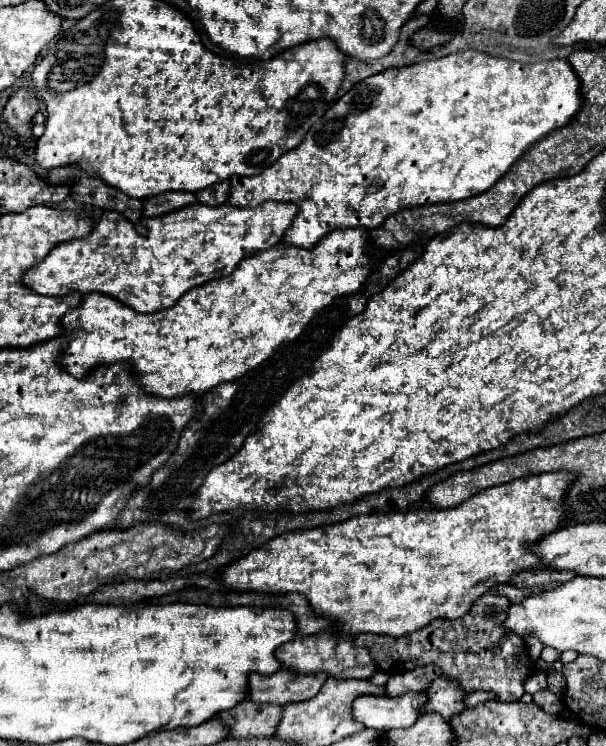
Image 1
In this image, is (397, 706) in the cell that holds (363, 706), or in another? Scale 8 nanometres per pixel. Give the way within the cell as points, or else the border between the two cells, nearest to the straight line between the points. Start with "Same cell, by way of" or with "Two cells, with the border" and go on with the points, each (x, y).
Same cell, by way of (390, 716)

